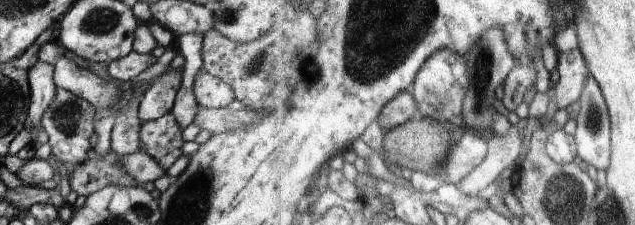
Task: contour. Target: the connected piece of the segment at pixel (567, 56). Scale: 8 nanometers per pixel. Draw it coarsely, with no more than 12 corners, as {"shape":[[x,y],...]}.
{"shape":[[580,48],[559,54],[558,110],[580,102],[592,74]]}

